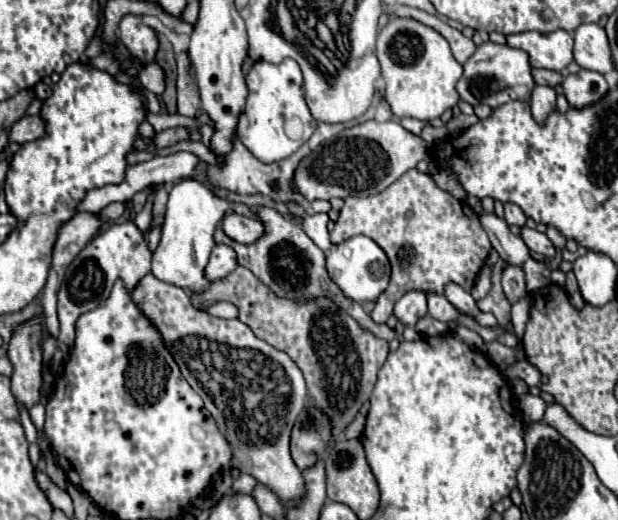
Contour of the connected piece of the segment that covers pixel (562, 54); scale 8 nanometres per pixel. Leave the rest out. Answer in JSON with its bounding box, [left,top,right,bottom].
[506,30,572,70]

